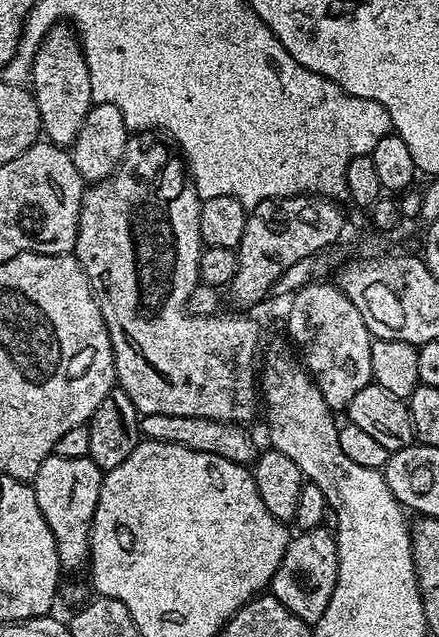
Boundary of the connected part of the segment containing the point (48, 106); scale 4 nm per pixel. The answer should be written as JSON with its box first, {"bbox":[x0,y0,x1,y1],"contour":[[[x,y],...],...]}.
{"bbox":[30,24,94,146],"contour":[[[71,24],[52,26],[52,30],[45,35],[43,43],[30,62],[30,69],[30,88],[38,103],[43,136],[53,145],[71,146],[78,131],[82,131],[82,123],[86,121],[86,115],[94,104],[90,67],[84,58],[84,47]]]}

